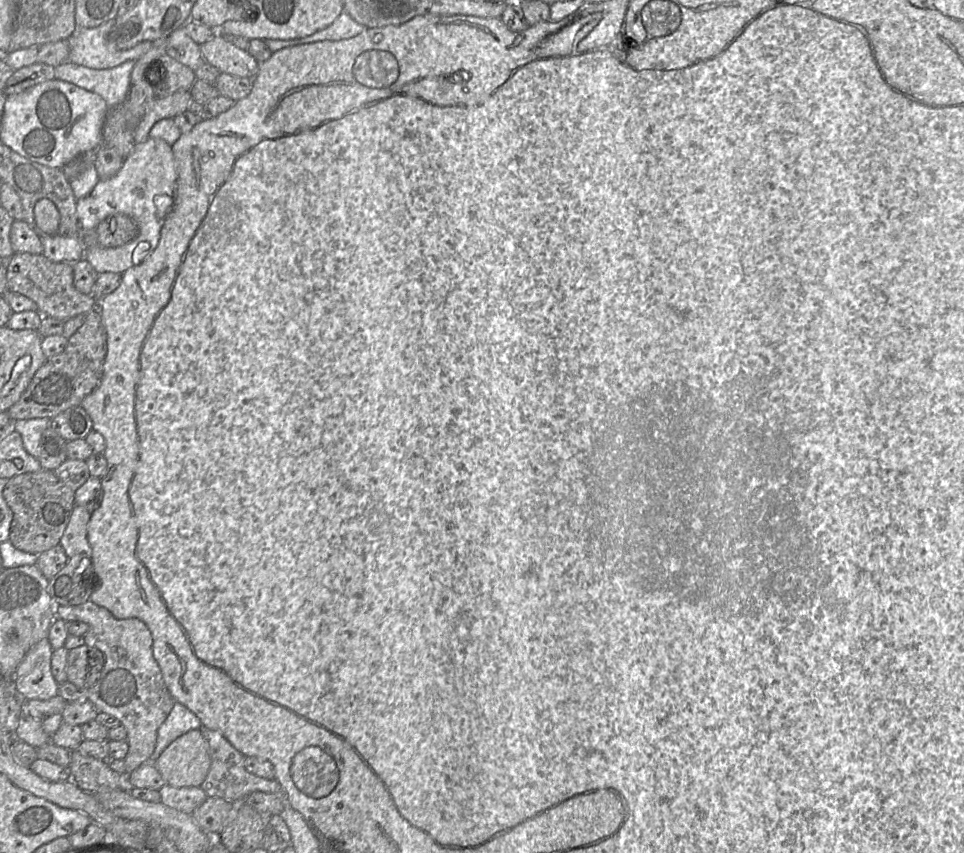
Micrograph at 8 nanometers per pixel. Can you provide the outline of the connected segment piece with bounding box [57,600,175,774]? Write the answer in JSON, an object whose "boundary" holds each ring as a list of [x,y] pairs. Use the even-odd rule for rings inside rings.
{"boundary":[[[89,600],[83,604],[80,604],[80,605],[70,605],[70,606],[59,605],[59,606],[57,606],[57,618],[63,619],[66,622],[80,620],[80,621],[87,623],[89,626],[89,629],[84,635],[85,644],[98,648],[105,656],[105,663],[104,663],[104,666],[100,673],[99,678],[97,679],[97,681],[95,682],[94,685],[92,685],[91,687],[89,687],[87,689],[87,699],[95,705],[95,707],[97,708],[99,713],[104,712],[104,713],[114,716],[115,718],[117,718],[120,721],[121,726],[123,726],[126,729],[126,732],[127,732],[126,742],[128,743],[129,749],[128,749],[128,753],[127,753],[126,757],[123,760],[125,761],[126,773],[129,774],[132,771],[134,771],[137,767],[139,767],[141,764],[149,761],[150,756],[152,755],[152,753],[155,749],[155,746],[156,746],[157,731],[158,731],[159,727],[161,726],[161,724],[165,721],[165,719],[167,718],[169,713],[171,712],[171,710],[174,706],[174,703],[175,703],[175,700],[170,695],[170,693],[164,683],[160,667],[153,656],[152,634],[151,634],[149,628],[147,627],[147,625],[139,618],[131,617],[131,618],[118,619],[118,618],[114,617],[108,609],[92,602],[91,600]]]}

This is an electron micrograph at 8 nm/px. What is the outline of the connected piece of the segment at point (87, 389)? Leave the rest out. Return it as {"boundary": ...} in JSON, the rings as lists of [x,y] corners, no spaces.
{"boundary":[[[98,308],[85,314],[83,324],[68,338],[66,348],[52,356],[37,370],[29,386],[20,399],[7,413],[14,419],[48,418],[62,411],[78,406],[94,391],[103,376],[104,361],[107,353],[107,333]]]}

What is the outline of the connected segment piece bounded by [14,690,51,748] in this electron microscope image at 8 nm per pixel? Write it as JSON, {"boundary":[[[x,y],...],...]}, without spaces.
{"boundary":[[[18,690],[15,701],[18,704],[18,726],[14,732],[15,738],[35,748],[51,742],[51,736],[43,730],[42,720],[36,720],[29,714],[26,708],[27,700]]]}

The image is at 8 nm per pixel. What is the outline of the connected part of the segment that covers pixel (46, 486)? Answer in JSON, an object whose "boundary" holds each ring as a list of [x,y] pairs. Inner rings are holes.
{"boundary":[[[51,470],[24,473],[8,479],[4,498],[13,512],[8,541],[17,549],[36,555],[60,545],[75,507],[75,491]]]}

